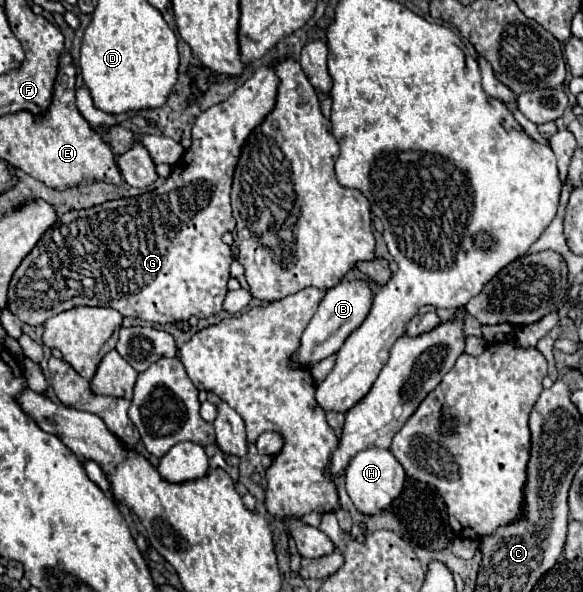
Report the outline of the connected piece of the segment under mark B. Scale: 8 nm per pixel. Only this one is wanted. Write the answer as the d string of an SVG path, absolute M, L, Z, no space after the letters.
M362 279L340 281L338 287L328 289L326 297L318 305L318 311L314 313L312 321L308 323L308 327L302 335L302 343L300 343L300 349L294 355L294 361L300 367L312 367L314 363L326 359L328 355L338 353L338 349L342 347L346 337L362 325L370 307L372 307L372 289L370 289L368 281L362 281Z

